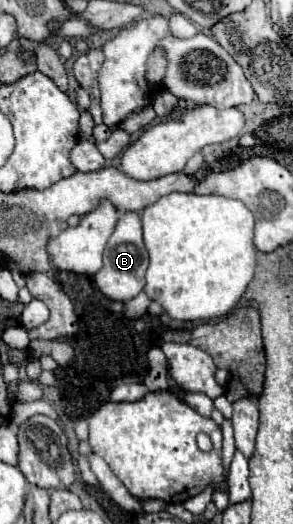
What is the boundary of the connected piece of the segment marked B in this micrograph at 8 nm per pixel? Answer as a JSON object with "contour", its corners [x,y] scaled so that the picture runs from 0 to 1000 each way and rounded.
{"contour":[[[423,405],[410,408],[410,420],[362,466],[355,477],[355,508],[348,515],[321,527],[328,546],[341,550],[341,557],[382,573],[444,573],[457,565],[471,565],[491,550],[491,519],[505,508],[505,481],[491,473],[485,462],[485,424],[478,424],[478,408],[464,405]]]}

